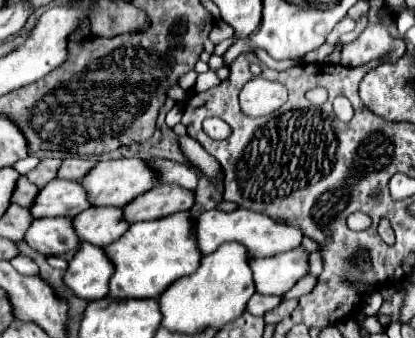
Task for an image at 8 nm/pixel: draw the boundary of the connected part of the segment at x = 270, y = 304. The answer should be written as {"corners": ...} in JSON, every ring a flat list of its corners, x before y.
{"corners":[[254,294,248,302,248,312,254,316,264,316,266,312,274,310,284,298,282,296,262,296,262,294]]}

